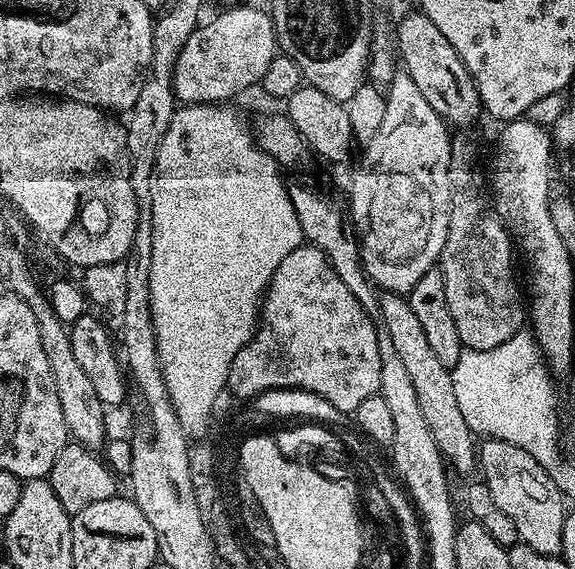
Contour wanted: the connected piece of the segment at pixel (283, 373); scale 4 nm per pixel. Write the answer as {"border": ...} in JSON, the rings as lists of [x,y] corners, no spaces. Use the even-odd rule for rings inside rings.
{"border":[[[310,245],[293,249],[293,253],[289,253],[289,257],[285,257],[285,261],[281,261],[281,265],[275,271],[275,276],[271,279],[271,284],[267,287],[267,294],[264,295],[261,304],[261,318],[258,320],[255,334],[243,346],[241,353],[237,353],[237,357],[233,357],[233,365],[229,369],[226,389],[236,400],[247,399],[247,401],[254,400],[255,396],[264,395],[267,391],[298,389],[308,391],[325,401],[329,401],[329,405],[333,405],[333,409],[344,413],[353,413],[357,409],[357,405],[361,405],[361,401],[366,401],[367,398],[379,393],[379,386],[381,385],[381,353],[377,349],[376,326],[376,320],[368,315],[367,310],[357,301],[357,297],[353,297],[353,293],[349,293],[345,281],[341,281],[341,277],[337,277],[337,273],[333,273],[333,269],[321,249]]]}

